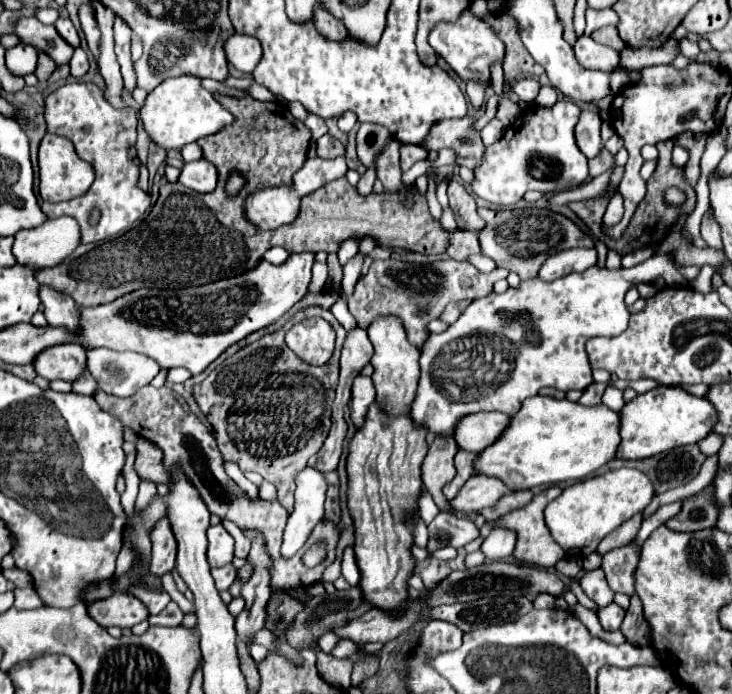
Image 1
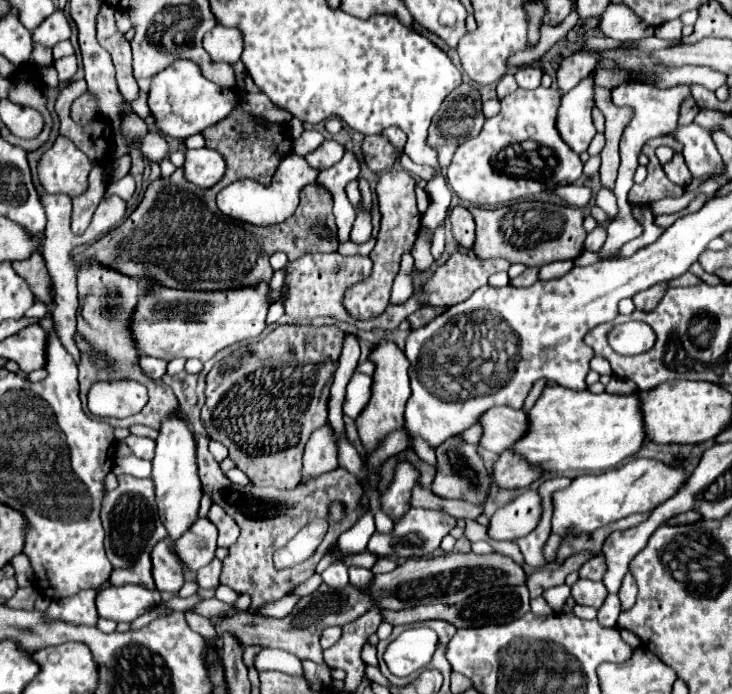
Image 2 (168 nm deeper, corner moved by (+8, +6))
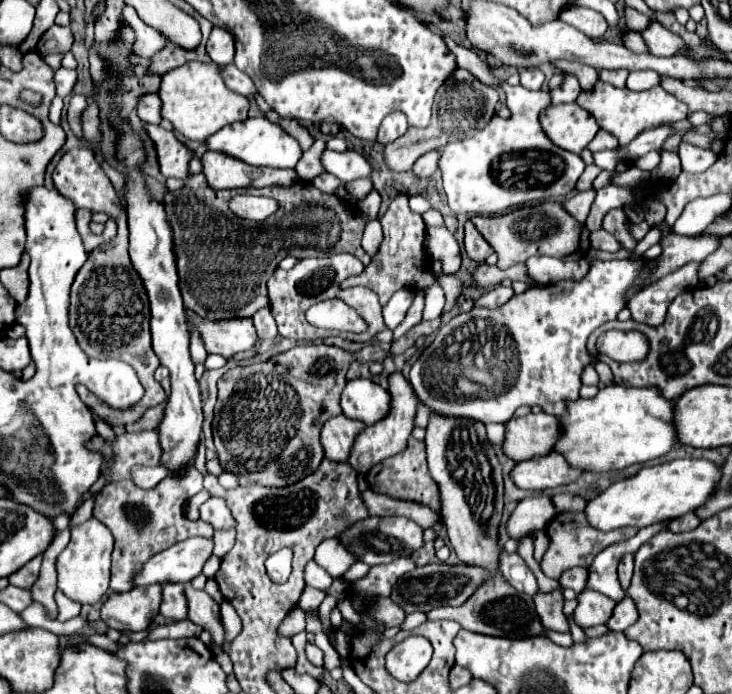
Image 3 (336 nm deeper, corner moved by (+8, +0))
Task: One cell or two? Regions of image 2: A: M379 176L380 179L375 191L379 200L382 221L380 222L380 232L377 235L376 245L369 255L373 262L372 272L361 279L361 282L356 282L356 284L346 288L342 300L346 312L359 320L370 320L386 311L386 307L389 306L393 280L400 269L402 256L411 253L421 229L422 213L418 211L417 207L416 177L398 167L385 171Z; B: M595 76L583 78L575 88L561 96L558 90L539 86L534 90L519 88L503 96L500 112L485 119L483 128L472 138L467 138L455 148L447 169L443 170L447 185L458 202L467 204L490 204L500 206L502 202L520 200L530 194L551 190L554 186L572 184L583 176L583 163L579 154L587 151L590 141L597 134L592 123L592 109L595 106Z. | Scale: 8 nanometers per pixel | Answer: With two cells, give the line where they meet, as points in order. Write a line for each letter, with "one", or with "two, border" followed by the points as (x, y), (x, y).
A: one
B: two, border (561, 96), (559, 105), (556, 108), (555, 128), (561, 139), (578, 154)

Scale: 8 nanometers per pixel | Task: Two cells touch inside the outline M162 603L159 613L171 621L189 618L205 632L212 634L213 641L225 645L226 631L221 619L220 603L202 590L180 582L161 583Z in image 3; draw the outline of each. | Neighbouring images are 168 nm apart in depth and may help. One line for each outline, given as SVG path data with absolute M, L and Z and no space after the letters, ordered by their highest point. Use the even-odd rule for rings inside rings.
M180 582L161 583L162 603L159 613L171 621L186 619L188 601L185 597L185 585Z
M185 585L185 597L188 601L187 617L205 632L212 634L213 641L225 645L226 631L221 619L220 603L202 590Z

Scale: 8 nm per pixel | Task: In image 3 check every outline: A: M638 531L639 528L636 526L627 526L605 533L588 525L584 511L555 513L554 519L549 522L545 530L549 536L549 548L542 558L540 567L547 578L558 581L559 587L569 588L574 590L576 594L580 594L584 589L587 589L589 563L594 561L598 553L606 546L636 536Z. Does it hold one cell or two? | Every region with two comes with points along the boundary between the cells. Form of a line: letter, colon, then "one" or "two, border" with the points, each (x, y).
A: two, border (587, 567), (575, 566), (566, 569), (559, 576), (558, 580)

